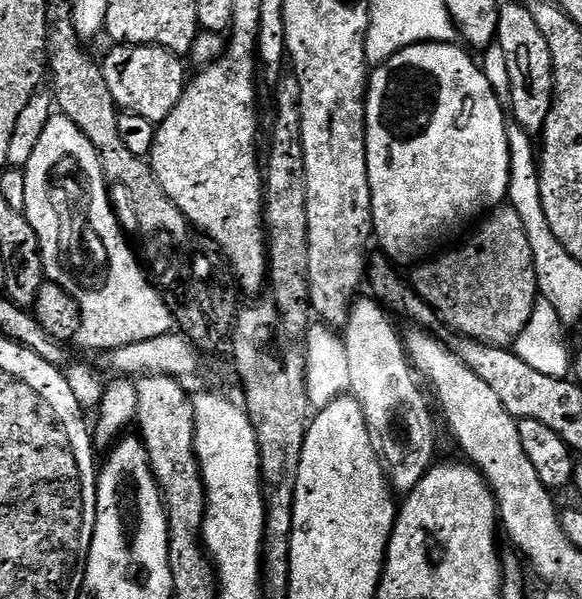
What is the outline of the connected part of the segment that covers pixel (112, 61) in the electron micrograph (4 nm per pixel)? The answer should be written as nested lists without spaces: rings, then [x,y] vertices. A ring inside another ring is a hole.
[[[121,44],[112,49],[101,60],[101,67],[105,74],[105,83],[109,86],[109,94],[113,94],[115,107],[125,112],[141,114],[141,118],[149,118],[149,122],[156,126],[169,118],[185,87],[184,61],[174,52],[144,44]]]

